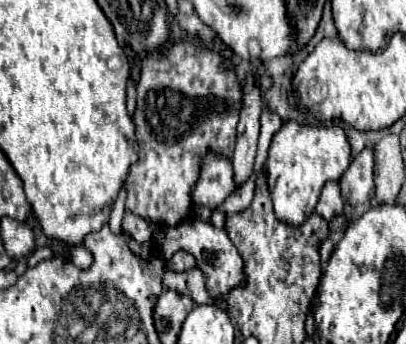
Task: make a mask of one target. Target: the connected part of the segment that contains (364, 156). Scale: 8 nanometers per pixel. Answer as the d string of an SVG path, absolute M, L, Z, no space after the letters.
M362 149L350 163L348 171L340 177L342 197L348 205L356 207L374 197L374 151Z

